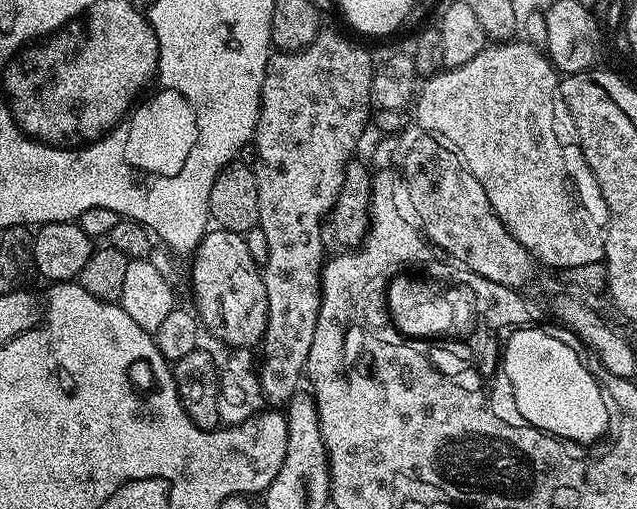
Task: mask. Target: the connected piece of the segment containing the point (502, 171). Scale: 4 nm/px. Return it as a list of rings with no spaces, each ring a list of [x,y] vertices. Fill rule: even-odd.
[[[529,41],[516,42],[491,42],[480,53],[476,53],[476,57],[472,57],[472,61],[468,61],[459,67],[443,69],[438,74],[429,76],[423,82],[426,84],[423,85],[422,83],[420,90],[417,92],[416,102],[412,107],[412,110],[414,109],[414,119],[426,130],[423,132],[434,137],[441,137],[453,150],[458,152],[462,162],[472,173],[472,177],[476,177],[476,181],[480,181],[480,185],[484,185],[484,189],[488,193],[488,201],[492,205],[496,217],[500,217],[500,221],[508,229],[508,233],[512,233],[512,237],[516,237],[516,241],[520,241],[520,245],[524,245],[524,249],[530,251],[530,255],[535,261],[539,264],[547,263],[548,266],[554,267],[554,269],[603,261],[606,253],[603,228],[601,226],[598,228],[593,213],[578,200],[578,195],[574,192],[574,183],[570,180],[569,173],[566,172],[566,155],[562,152],[562,143],[558,140],[557,129],[554,128],[554,99],[556,103],[556,92],[560,87],[560,72],[550,62],[549,55],[541,46]]]

